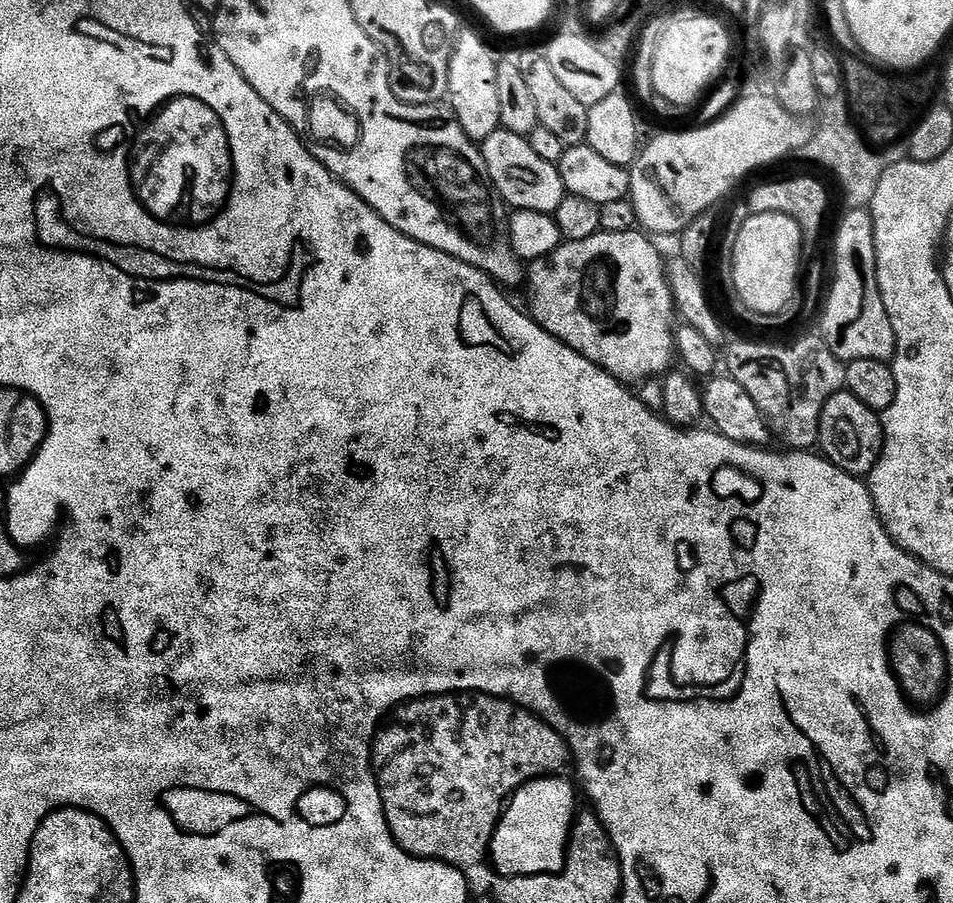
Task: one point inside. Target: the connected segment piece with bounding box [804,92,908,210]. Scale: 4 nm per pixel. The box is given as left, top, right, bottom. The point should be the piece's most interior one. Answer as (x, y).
(839, 147)

